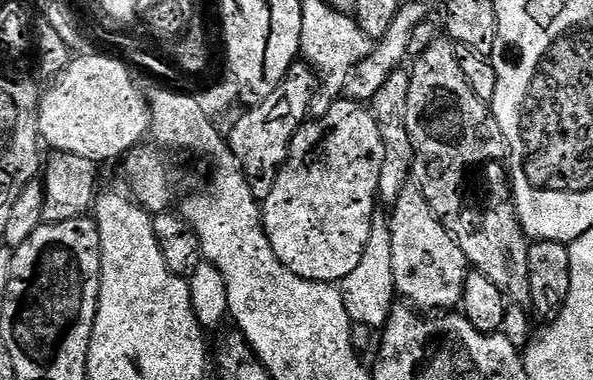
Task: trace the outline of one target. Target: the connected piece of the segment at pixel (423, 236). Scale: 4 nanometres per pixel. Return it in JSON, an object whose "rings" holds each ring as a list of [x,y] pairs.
{"rings":[[[407,186],[401,195],[401,199],[398,200],[394,212],[394,217],[389,217],[388,223],[390,226],[390,233],[392,234],[392,274],[394,275],[394,286],[397,295],[401,297],[403,301],[409,302],[415,309],[418,310],[454,310],[462,303],[462,295],[466,293],[466,279],[470,277],[472,271],[472,265],[469,260],[466,259],[462,245],[458,243],[458,239],[454,237],[453,232],[450,232],[442,224],[442,219],[432,210],[432,206],[426,200],[426,195],[422,193],[417,187]]]}

